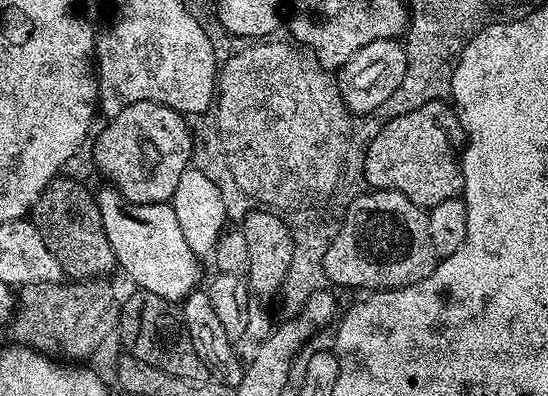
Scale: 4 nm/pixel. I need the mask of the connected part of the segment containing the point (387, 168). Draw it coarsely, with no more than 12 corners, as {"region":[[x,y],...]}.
{"region":[[433,101],[372,139],[380,186],[425,209],[461,198]]}

